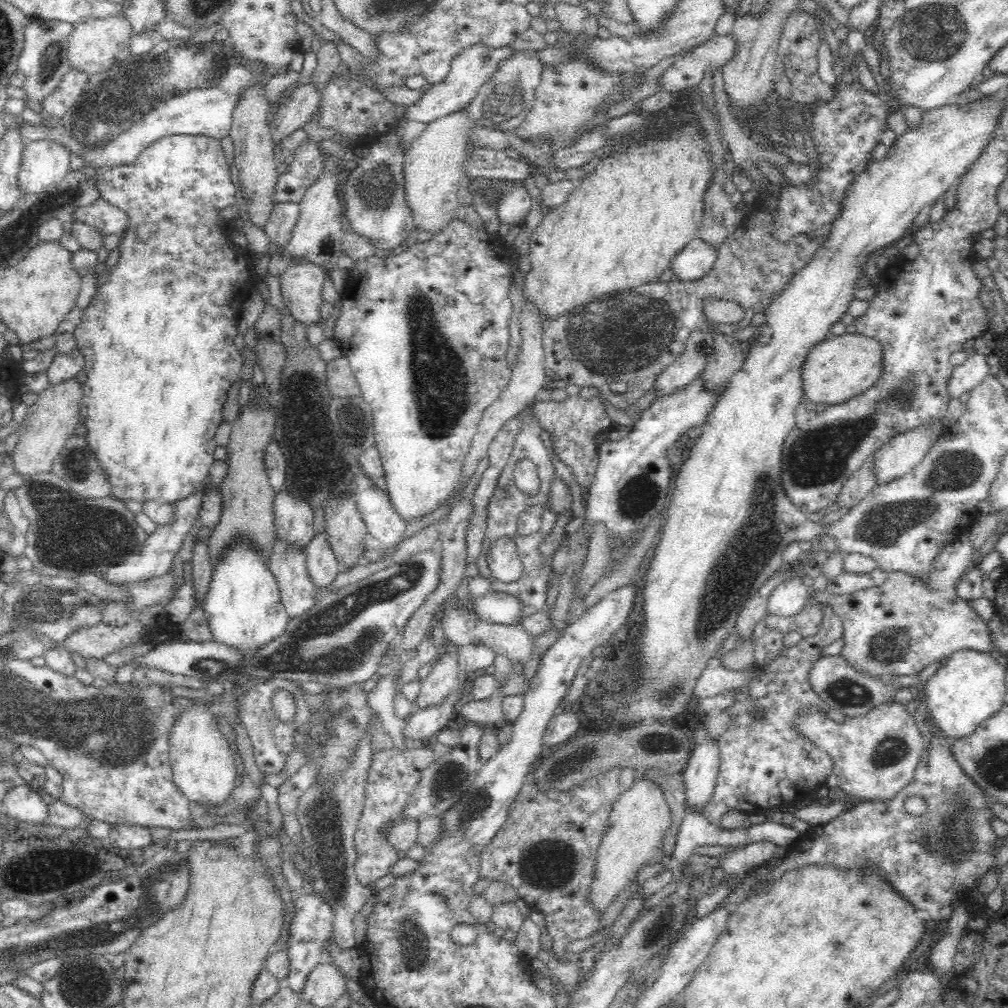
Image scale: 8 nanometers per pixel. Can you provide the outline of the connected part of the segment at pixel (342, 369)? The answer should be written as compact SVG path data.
M345 356L336 357L327 363L327 385L331 397L357 397L361 396L352 367L349 365L349 358Z

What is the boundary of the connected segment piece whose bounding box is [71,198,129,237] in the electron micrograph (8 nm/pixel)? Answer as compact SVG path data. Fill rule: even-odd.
M100 198L89 206L76 208L71 216L72 223L88 223L88 226L94 228L103 237L107 234L122 233L128 220L128 216L122 210Z

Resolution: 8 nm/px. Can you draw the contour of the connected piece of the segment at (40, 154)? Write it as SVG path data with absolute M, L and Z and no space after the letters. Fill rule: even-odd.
M51 140L27 142L18 172L21 198L51 190L70 170L69 151Z

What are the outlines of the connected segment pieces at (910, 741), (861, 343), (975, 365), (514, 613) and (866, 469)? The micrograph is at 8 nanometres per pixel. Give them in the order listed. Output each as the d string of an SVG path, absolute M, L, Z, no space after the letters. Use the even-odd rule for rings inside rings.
M894 700L878 704L860 716L846 715L844 722L836 722L834 719L830 719L826 713L822 713L814 707L809 713L800 715L795 726L818 749L824 750L830 755L832 773L838 777L839 787L848 797L855 796L865 801L894 798L895 794L912 782L916 767L922 758L922 736L916 727L916 721L904 705Z
M855 333L829 334L809 351L802 362L803 400L816 404L840 404L868 390L882 372L882 346L878 341Z
M978 353L968 356L962 365L955 366L951 372L948 378L948 396L950 399L958 399L978 386L988 375L988 364L984 355Z
M488 591L472 602L474 613L480 620L490 624L521 624L522 603L515 596Z
M870 457L862 468L859 468L845 483L838 496L834 498L834 505L837 504L838 509L846 507L848 510L854 508L865 496L876 486L876 475L872 471L872 457Z

